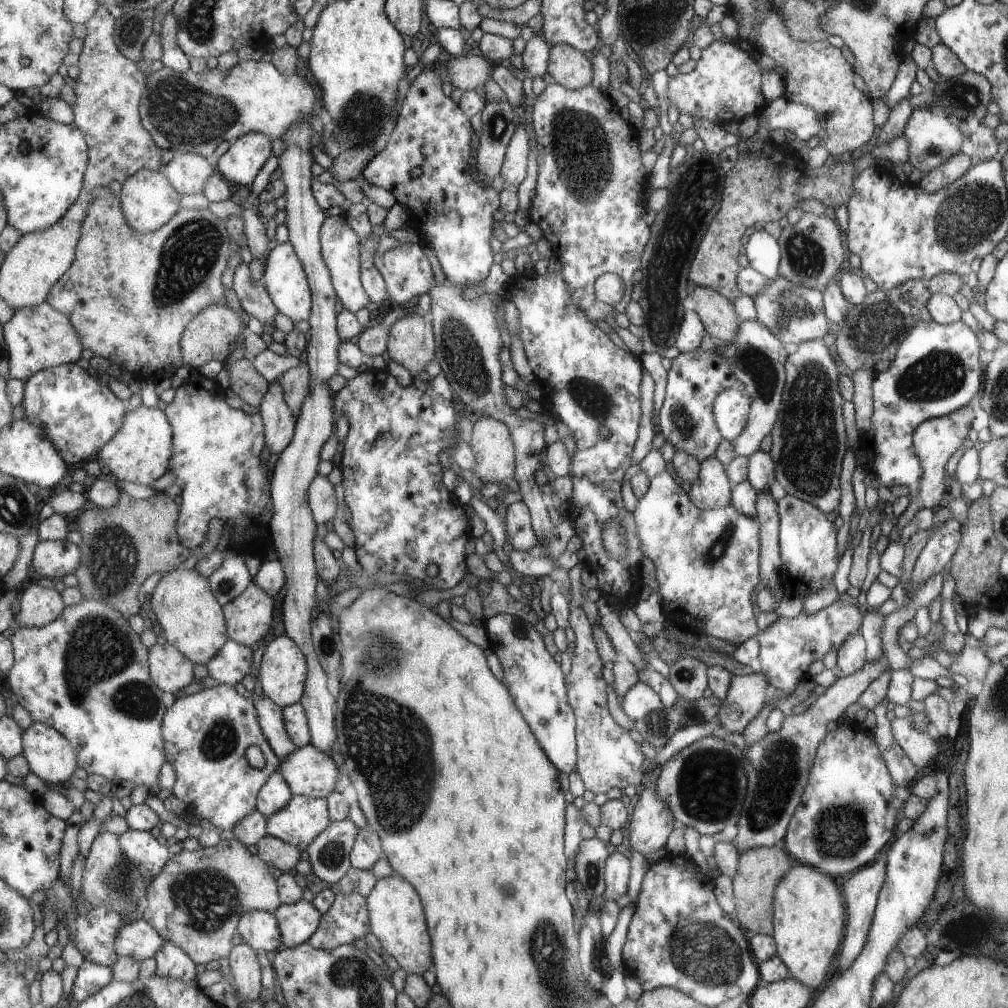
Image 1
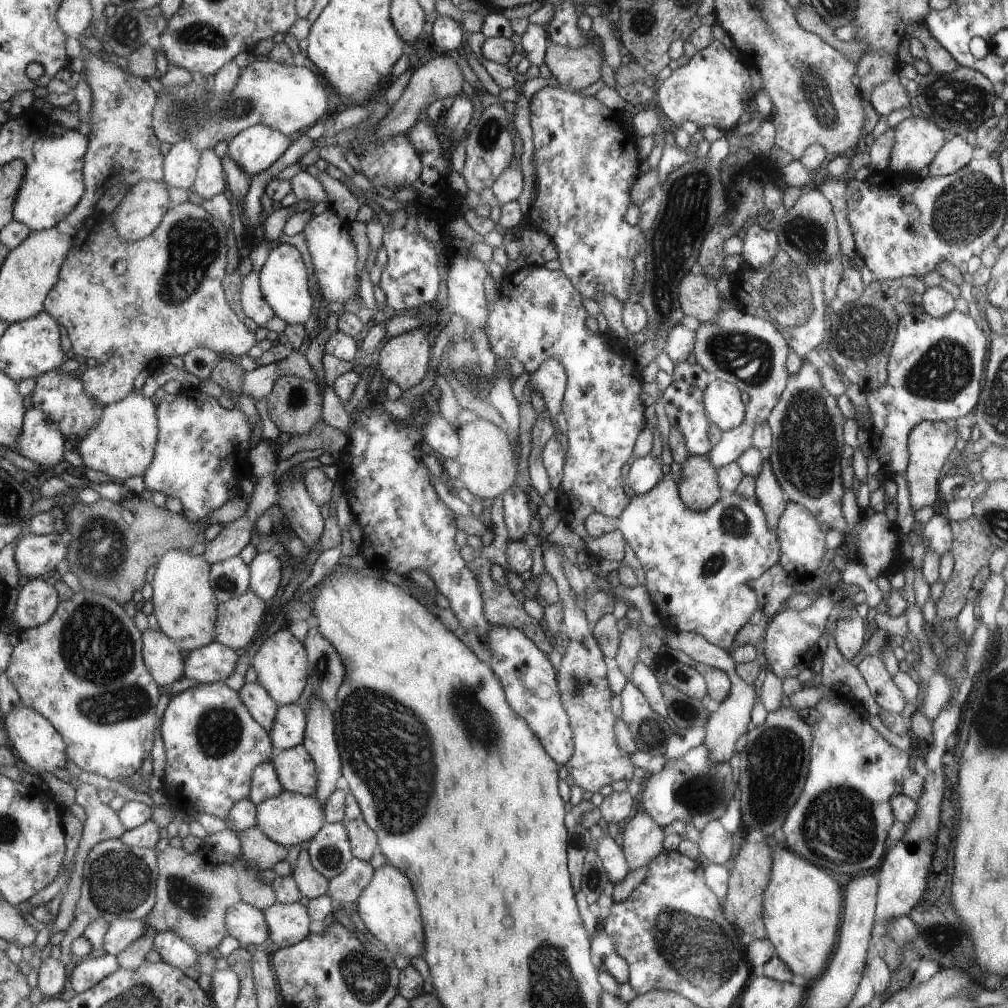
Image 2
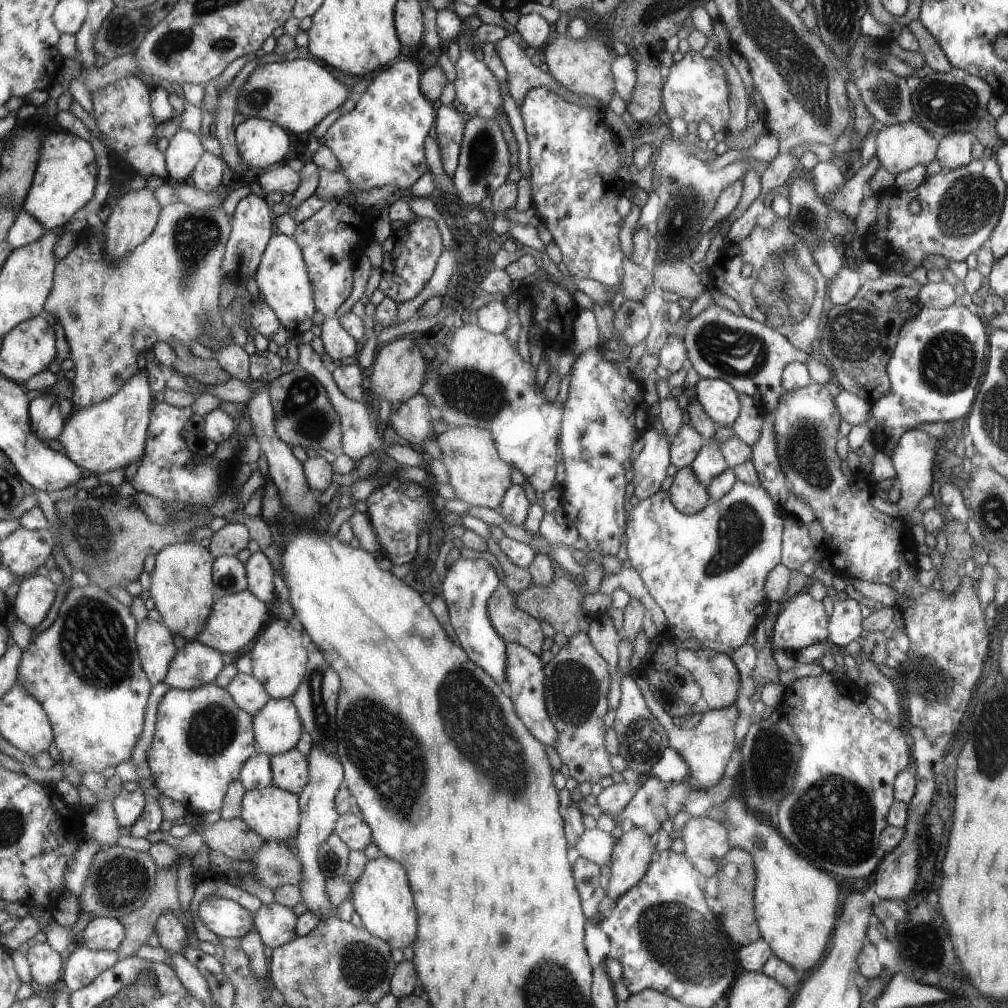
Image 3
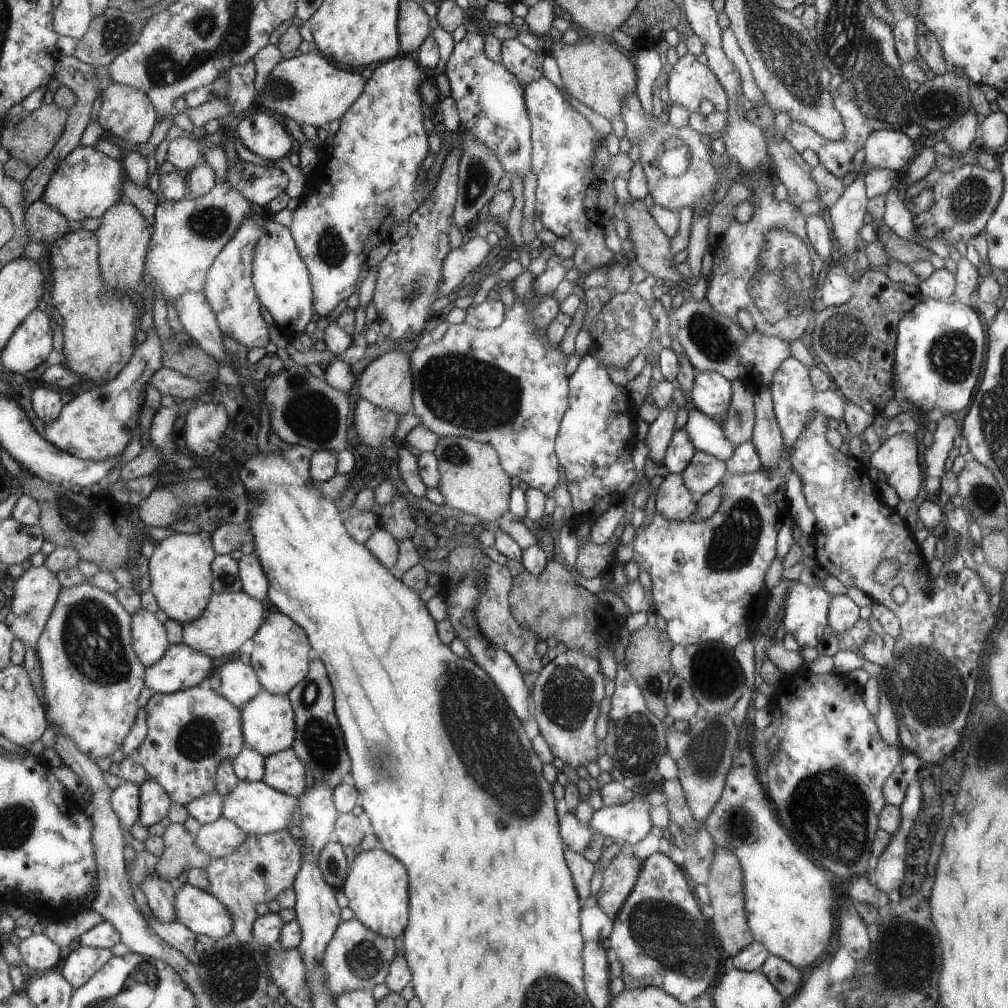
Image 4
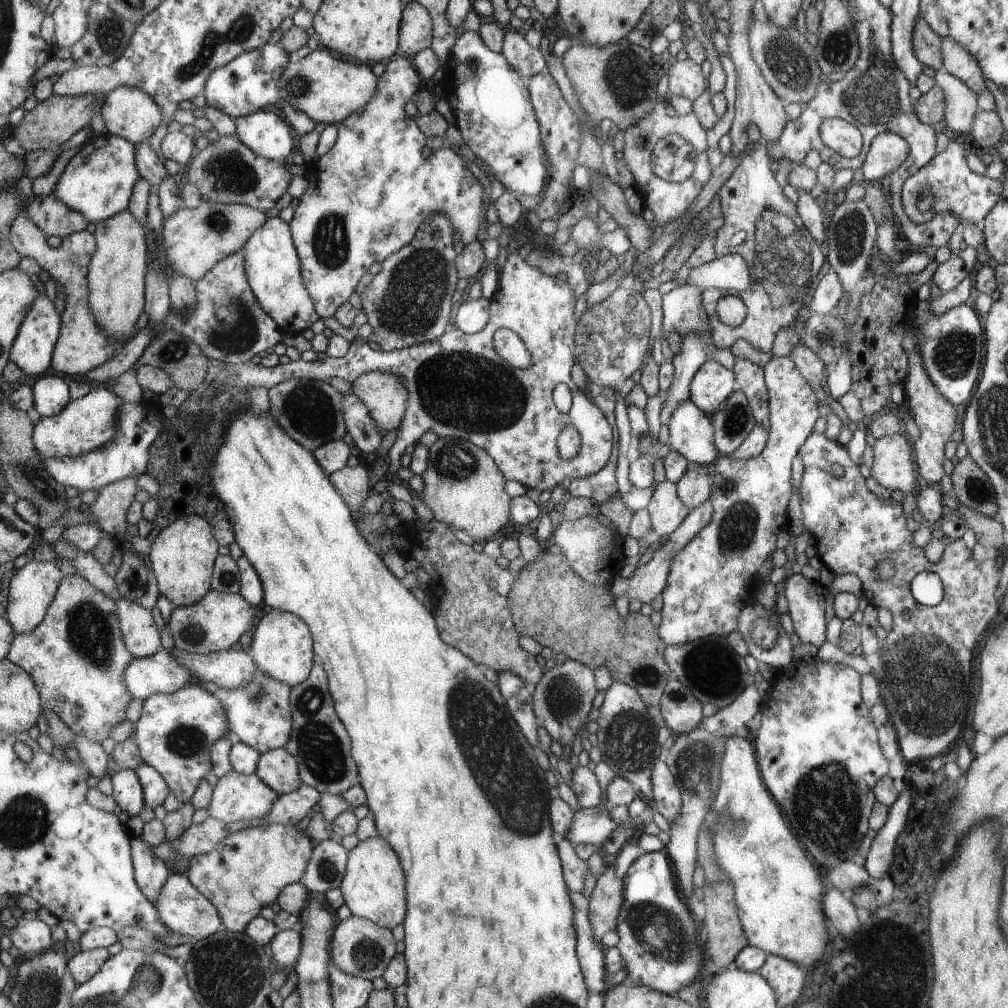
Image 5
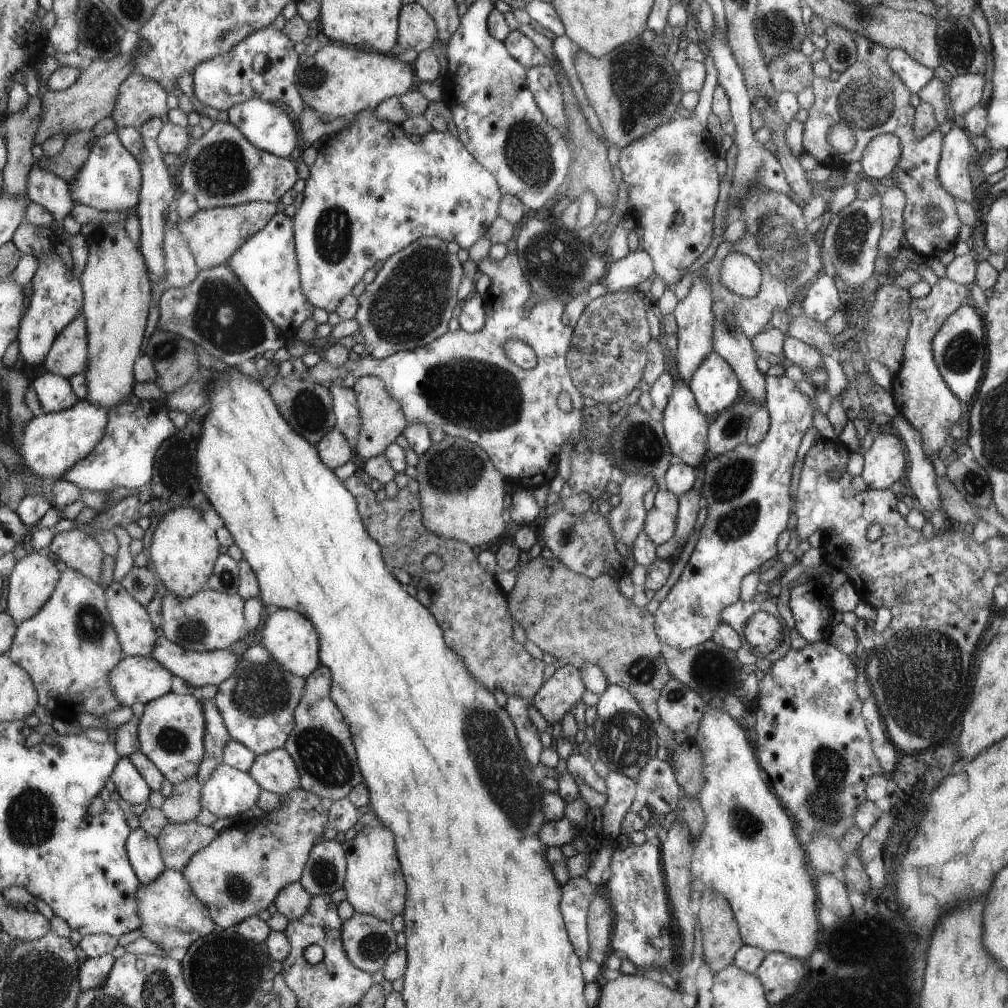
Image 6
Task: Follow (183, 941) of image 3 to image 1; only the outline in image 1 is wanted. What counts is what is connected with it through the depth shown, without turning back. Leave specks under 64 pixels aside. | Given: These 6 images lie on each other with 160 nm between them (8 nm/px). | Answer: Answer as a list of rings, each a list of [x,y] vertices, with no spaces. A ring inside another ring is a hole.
[[[172,941],[163,944],[161,950],[157,952],[156,961],[156,974],[182,979],[187,984],[191,984],[191,986],[199,986],[196,983],[197,964],[183,948],[179,948]]]

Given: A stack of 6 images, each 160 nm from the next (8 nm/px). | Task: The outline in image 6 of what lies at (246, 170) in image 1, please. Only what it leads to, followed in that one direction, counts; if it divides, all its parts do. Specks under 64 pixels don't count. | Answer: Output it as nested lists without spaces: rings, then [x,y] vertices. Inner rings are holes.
[[[251,99],[242,102],[241,105],[235,105],[233,109],[227,112],[230,115],[229,120],[243,131],[243,134],[261,150],[272,152],[280,157],[289,157],[295,148],[300,148],[301,142],[299,136],[301,132],[298,126],[293,124],[291,116],[287,110],[275,106],[275,104],[262,101],[261,99]]]

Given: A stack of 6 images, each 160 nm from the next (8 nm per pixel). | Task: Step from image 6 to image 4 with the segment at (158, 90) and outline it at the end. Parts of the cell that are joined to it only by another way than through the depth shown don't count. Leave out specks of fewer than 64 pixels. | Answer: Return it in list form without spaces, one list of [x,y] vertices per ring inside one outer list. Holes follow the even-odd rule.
[[[110,82],[101,97],[102,103],[98,121],[107,134],[124,138],[124,140],[136,145],[149,142],[160,116],[154,102],[151,102],[149,95],[144,90],[134,86]]]

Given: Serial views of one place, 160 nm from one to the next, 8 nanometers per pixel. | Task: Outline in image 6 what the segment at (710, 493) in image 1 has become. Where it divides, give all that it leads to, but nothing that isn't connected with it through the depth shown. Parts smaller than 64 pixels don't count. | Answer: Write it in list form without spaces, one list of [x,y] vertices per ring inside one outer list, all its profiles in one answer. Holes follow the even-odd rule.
[[[669,489],[658,490],[653,505],[646,511],[642,530],[656,545],[660,545],[674,536],[677,518],[677,495]]]

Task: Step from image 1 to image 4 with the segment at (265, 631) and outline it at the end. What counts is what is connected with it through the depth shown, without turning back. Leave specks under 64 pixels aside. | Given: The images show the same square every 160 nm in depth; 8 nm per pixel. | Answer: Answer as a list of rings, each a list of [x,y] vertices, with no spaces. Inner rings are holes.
[[[247,591],[234,593],[213,593],[210,605],[201,617],[192,623],[182,624],[183,642],[220,662],[226,656],[235,654],[249,638],[253,638],[266,621],[263,602]]]

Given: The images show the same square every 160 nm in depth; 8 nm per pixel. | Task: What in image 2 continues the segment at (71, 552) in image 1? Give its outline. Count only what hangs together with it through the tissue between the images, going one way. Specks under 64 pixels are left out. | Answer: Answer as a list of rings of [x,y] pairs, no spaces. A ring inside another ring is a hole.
[[[24,534],[15,548],[15,560],[24,580],[51,577],[59,562],[67,560],[70,542],[61,534]]]

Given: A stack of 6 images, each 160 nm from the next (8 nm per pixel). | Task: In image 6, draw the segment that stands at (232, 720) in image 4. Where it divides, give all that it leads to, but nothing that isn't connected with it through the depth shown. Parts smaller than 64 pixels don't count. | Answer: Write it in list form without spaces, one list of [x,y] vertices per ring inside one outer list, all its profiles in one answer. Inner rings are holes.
[[[170,692],[146,704],[140,720],[140,741],[143,751],[166,776],[178,785],[188,778],[197,777],[206,758],[206,712],[203,699],[193,694]]]

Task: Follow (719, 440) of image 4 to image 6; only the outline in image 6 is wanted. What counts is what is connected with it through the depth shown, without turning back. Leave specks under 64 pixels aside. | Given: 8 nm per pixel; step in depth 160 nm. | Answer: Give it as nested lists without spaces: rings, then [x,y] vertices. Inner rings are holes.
[[[678,371],[674,380],[674,390],[666,402],[666,408],[662,410],[663,415],[659,421],[664,430],[664,435],[674,459],[689,465],[692,469],[699,470],[701,464],[705,461],[706,453],[706,434],[710,418],[699,412],[693,393],[687,385],[682,383],[678,377]]]

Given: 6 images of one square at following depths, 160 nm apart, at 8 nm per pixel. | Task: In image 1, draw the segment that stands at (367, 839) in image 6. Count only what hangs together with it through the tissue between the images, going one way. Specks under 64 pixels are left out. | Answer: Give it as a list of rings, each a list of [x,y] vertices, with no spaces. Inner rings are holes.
[[[398,873],[379,879],[373,892],[367,897],[367,908],[372,933],[407,974],[423,975],[433,966],[431,952],[429,952],[431,944],[429,944],[427,928],[425,928],[425,920],[423,920],[419,892],[415,890],[415,886],[411,886],[411,882],[407,882]]]

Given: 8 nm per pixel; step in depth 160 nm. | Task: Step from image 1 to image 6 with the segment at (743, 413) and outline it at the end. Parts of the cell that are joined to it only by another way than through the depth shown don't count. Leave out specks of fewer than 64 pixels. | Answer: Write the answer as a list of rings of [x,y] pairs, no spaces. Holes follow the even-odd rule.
[[[713,350],[694,370],[687,384],[699,412],[710,419],[737,400],[739,385],[729,363]]]

